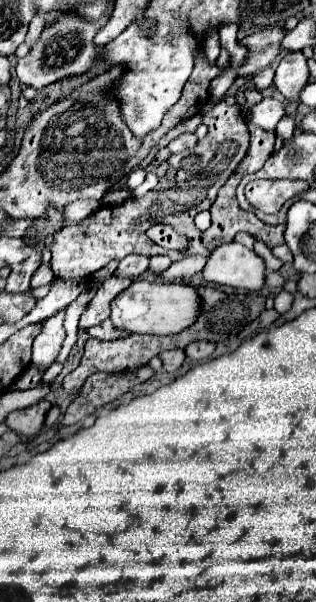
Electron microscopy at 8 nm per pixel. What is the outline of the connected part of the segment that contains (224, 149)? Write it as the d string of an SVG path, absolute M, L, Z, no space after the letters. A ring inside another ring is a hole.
M219 102L215 106L205 106L201 110L203 124L209 128L207 136L197 142L189 156L173 154L161 166L157 166L155 174L159 176L157 188L153 188L143 198L129 198L121 206L103 206L99 212L85 218L75 228L63 228L53 236L51 246L51 270L55 278L71 278L71 276L91 276L95 270L103 268L110 261L125 258L127 254L167 254L171 260L179 260L187 254L203 254L209 256L209 250L201 244L201 232L193 224L193 218L201 210L209 210L219 188L227 182L227 178L239 168L243 158L249 150L249 130L247 124L241 120L239 106L227 106ZM175 168L177 176L173 182L167 182L165 170ZM157 222L171 224L177 234L183 234L189 240L185 250L167 250L153 240L147 238L147 228ZM121 256L121 258L119 258Z

